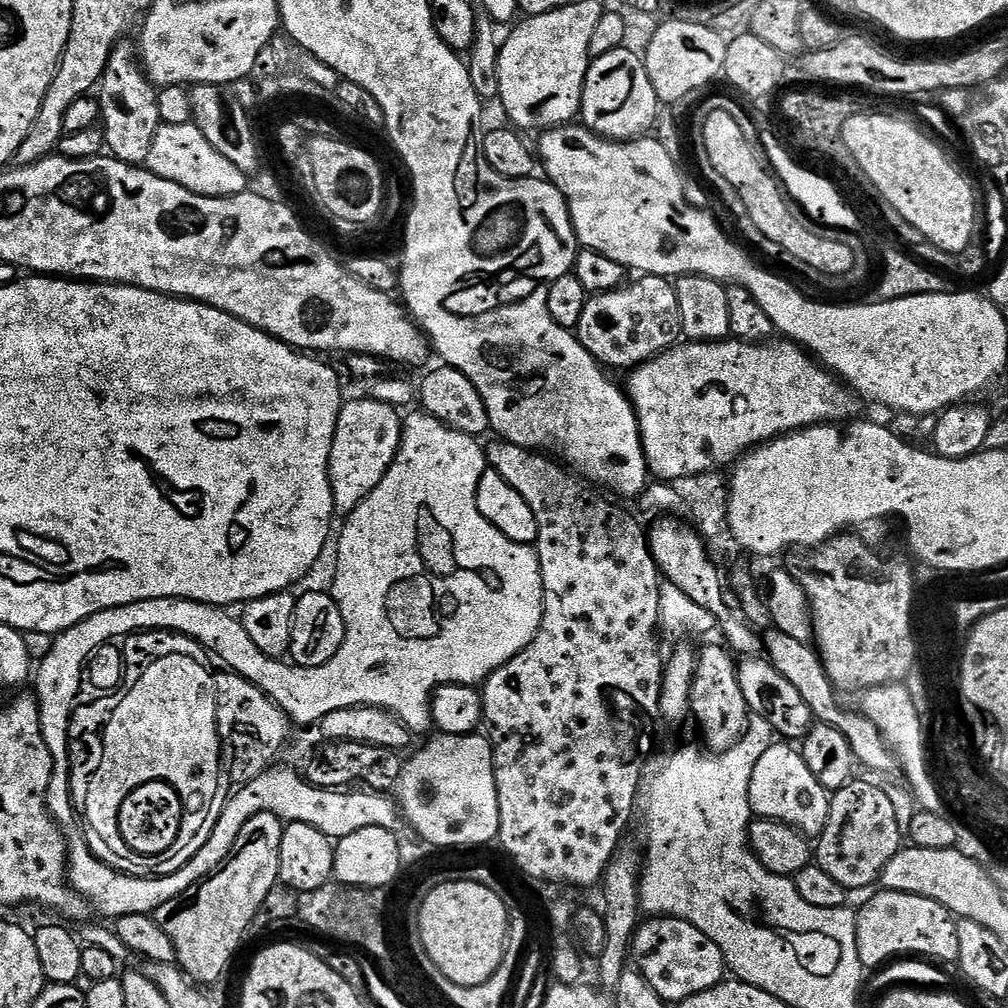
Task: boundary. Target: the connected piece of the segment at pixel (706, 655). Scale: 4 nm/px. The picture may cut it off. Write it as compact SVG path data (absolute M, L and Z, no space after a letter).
M708 644L699 649L692 687L692 716L700 723L703 743L717 754L730 750L743 738L750 719L748 703L738 682L737 661L733 653L720 644Z

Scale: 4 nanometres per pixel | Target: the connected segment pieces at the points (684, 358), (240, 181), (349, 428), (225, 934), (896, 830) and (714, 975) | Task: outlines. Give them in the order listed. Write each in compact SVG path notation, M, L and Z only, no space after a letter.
M735 338L707 342L680 342L669 348L667 352L661 352L659 356L646 361L639 368L631 369L629 376L632 377L629 378L628 384L626 383L626 391L628 399L632 401L632 407L636 409L636 417L640 423L640 441L644 447L644 456L648 459L648 471L660 482L671 482L683 476L712 474L715 468L727 469L735 465L741 456L761 444L767 444L769 440L776 440L779 436L786 436L790 432L798 432L802 428L812 428L815 424L844 422L855 417L852 415L855 414L858 403L857 397L829 369L809 355L800 345L792 343L787 338L776 338L771 342L753 342Z
M195 122L182 126L161 124L160 129L154 134L146 167L148 171L158 174L158 178L173 180L178 182L178 186L186 186L186 190L203 196L242 194L250 182L249 177L238 166L234 166L230 158L223 157L206 140L206 135Z
M371 396L347 399L341 405L328 467L337 515L348 517L377 488L393 464L403 432L404 420L399 414L397 407Z
M273 812L254 814L242 826L242 834L238 834L227 860L211 876L154 913L158 926L174 942L176 963L193 981L212 984L222 979L231 966L244 935L250 932L254 918L260 913L262 902L266 902L266 894L270 894L280 879L278 854L282 854L285 827L285 821Z
M860 778L839 788L831 801L828 821L814 844L815 864L846 889L875 885L886 870L886 862L902 847L902 816L900 820L895 802L878 785Z
M673 916L645 919L632 933L630 956L635 971L640 972L653 990L672 1006L679 1006L686 998L710 990L726 976L722 950L718 950L698 926Z

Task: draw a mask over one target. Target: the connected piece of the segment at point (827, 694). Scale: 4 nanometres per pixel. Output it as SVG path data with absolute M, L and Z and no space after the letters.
M769 630L763 633L764 652L768 663L772 664L802 698L806 698L806 706L810 706L813 717L821 724L829 724L846 742L850 742L850 750L856 755L857 761L864 764L872 772L896 772L898 761L892 747L884 741L884 735L870 722L870 718L864 715L863 711L852 708L843 708L837 689L829 678L820 653L811 643L804 643L795 638L790 638L789 634L784 634L777 630Z

